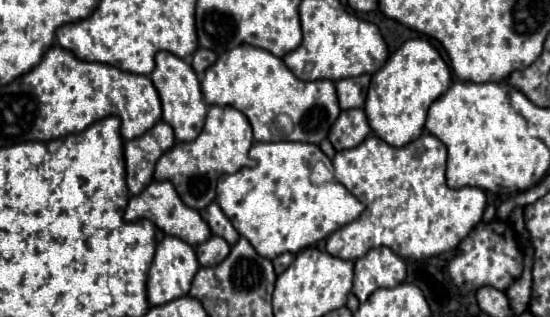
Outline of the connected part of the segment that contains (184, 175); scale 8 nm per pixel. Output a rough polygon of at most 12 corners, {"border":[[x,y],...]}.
{"border":[[210,106],[202,132],[164,152],[154,180],[202,210],[216,180],[256,162],[252,128]]}

